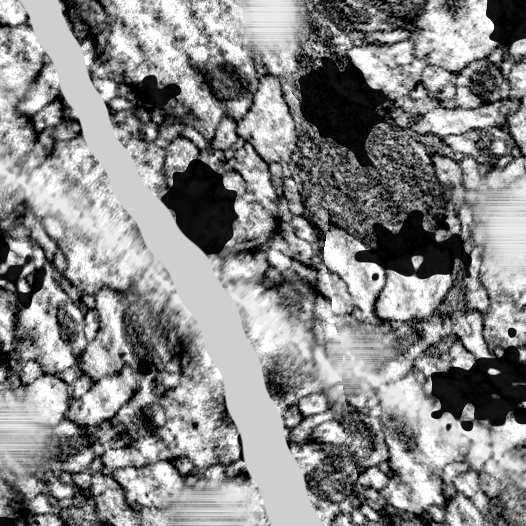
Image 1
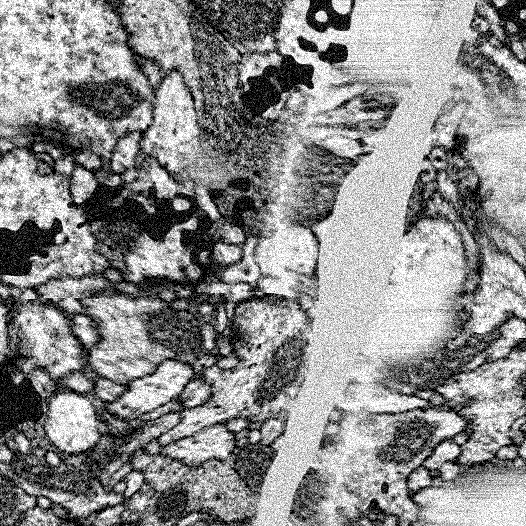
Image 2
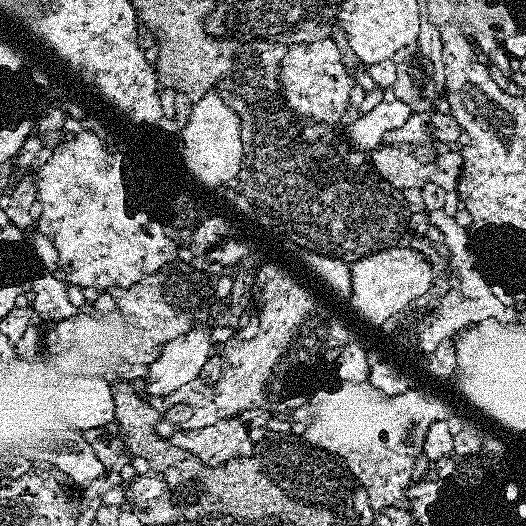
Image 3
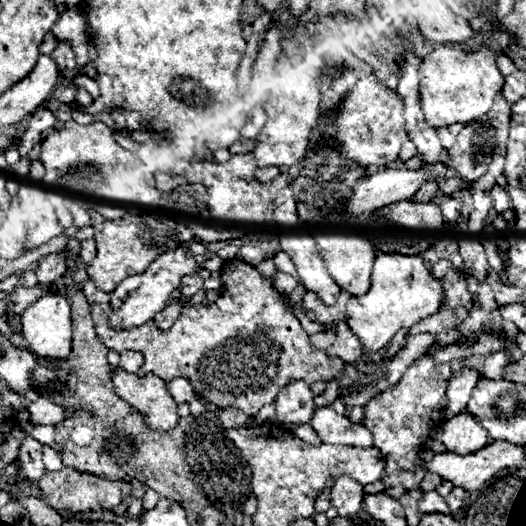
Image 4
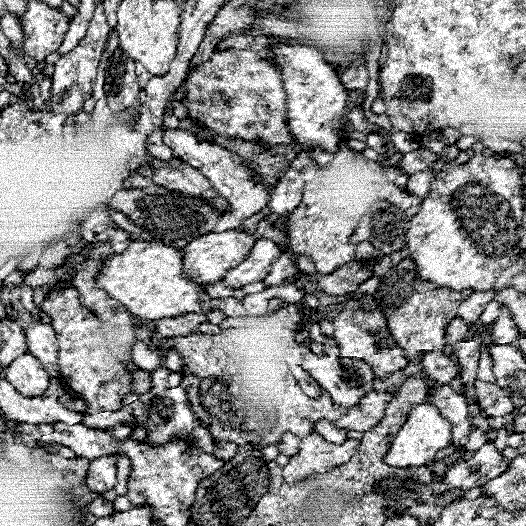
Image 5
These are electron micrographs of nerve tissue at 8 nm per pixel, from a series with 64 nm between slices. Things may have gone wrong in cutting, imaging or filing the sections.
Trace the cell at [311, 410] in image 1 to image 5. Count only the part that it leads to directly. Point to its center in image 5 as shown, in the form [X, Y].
[169, 415]

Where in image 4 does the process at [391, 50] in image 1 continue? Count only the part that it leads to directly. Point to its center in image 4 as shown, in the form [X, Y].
[371, 125]

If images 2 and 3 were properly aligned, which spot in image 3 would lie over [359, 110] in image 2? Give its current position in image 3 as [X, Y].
[419, 134]

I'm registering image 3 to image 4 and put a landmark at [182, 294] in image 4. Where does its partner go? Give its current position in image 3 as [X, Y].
[227, 335]

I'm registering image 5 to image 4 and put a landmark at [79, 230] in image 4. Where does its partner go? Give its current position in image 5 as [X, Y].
[469, 316]

